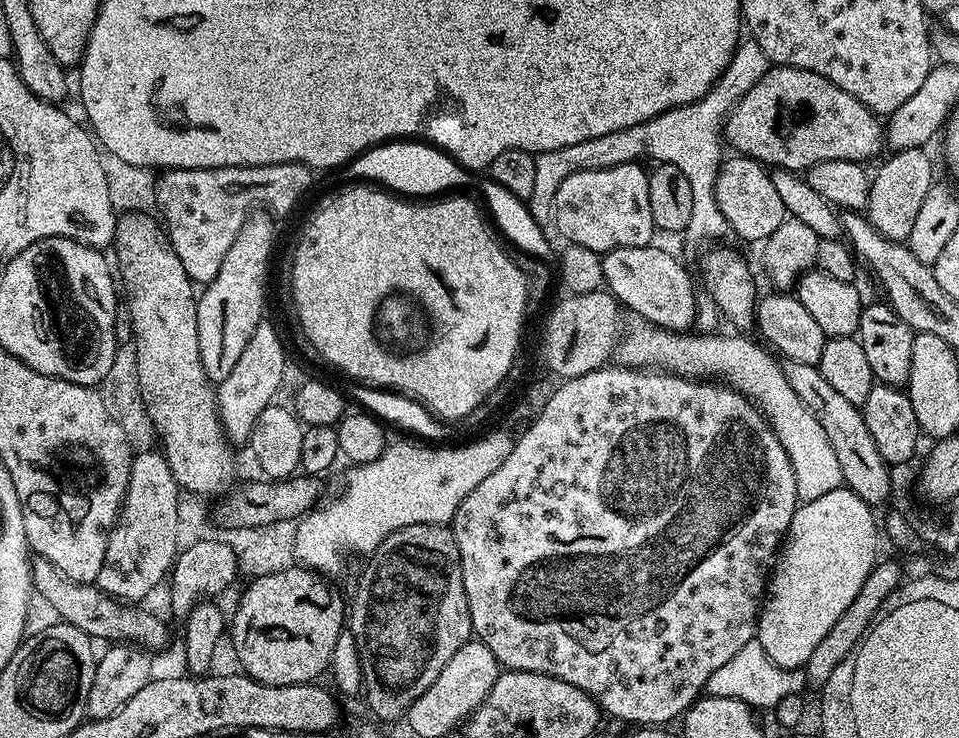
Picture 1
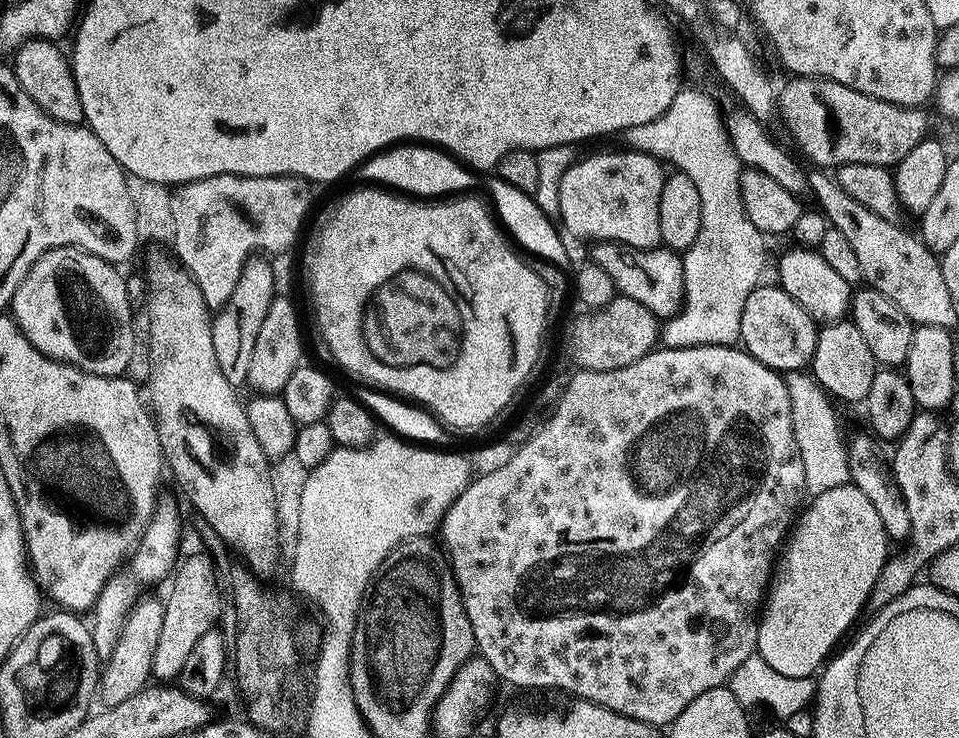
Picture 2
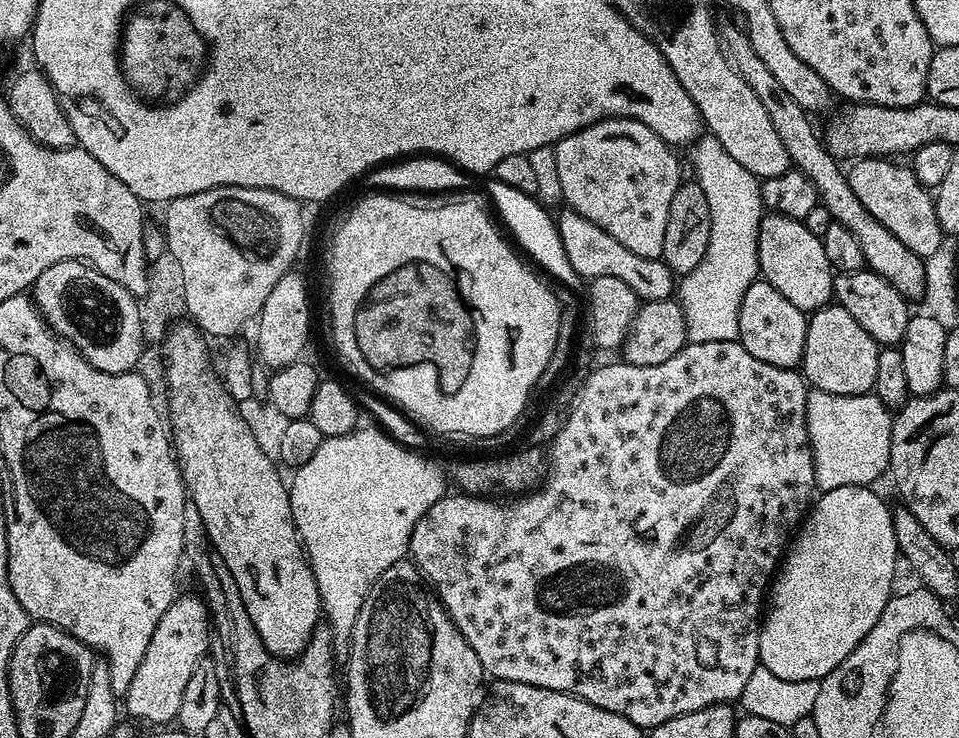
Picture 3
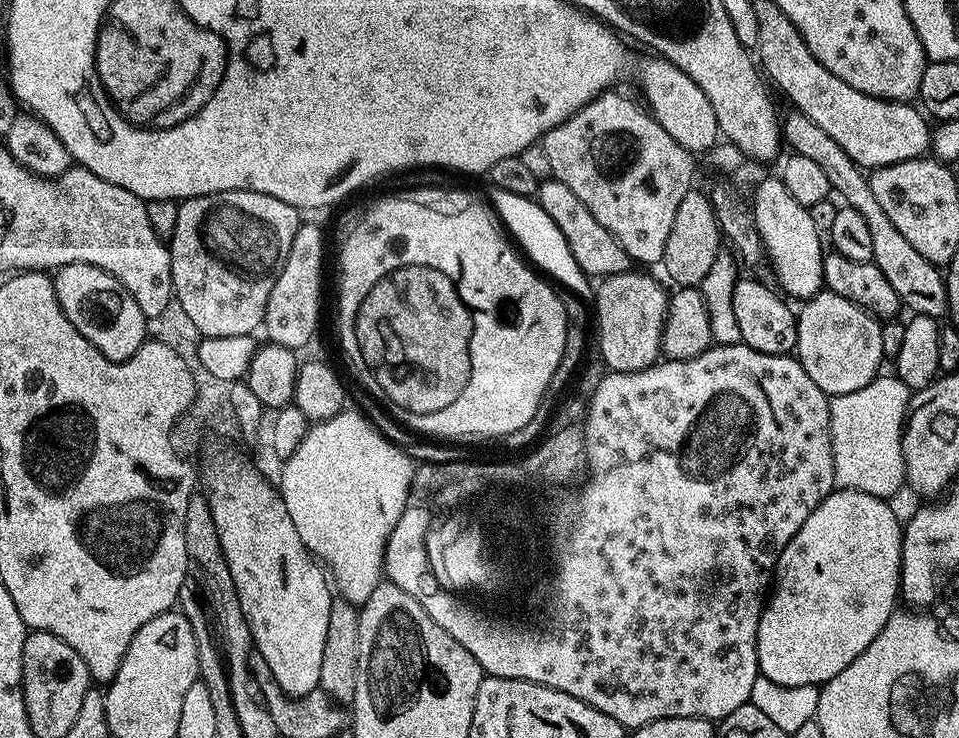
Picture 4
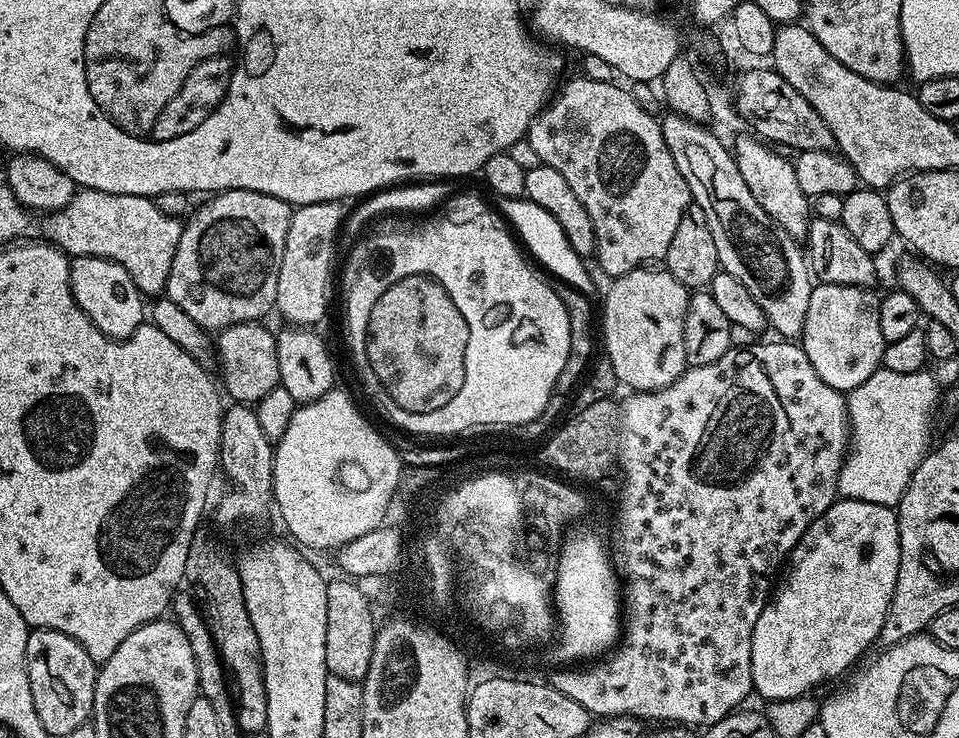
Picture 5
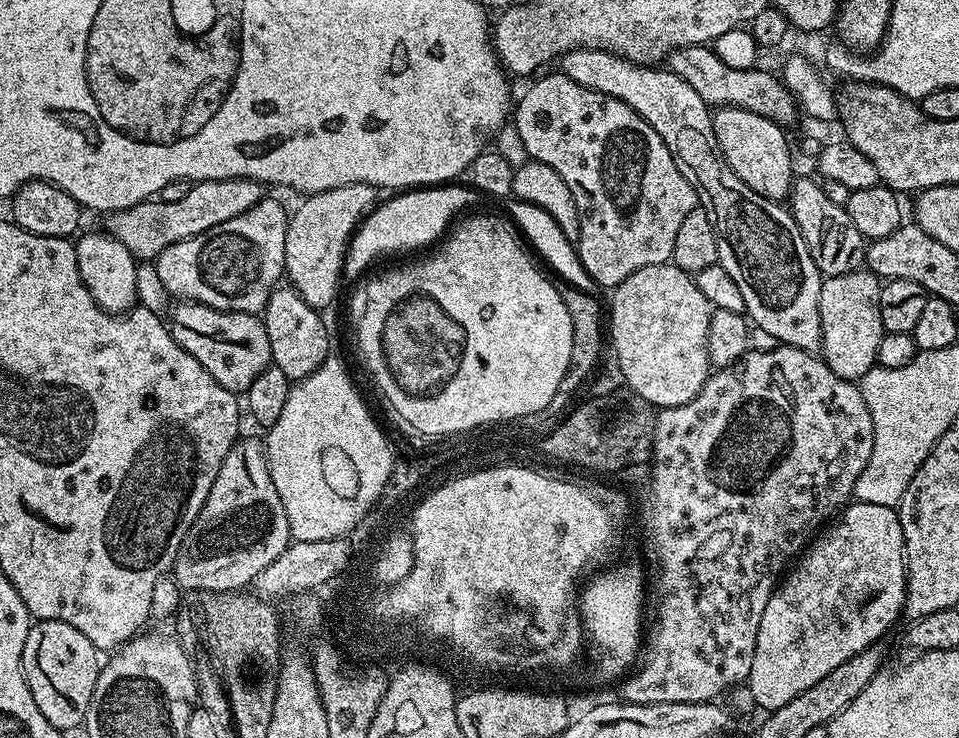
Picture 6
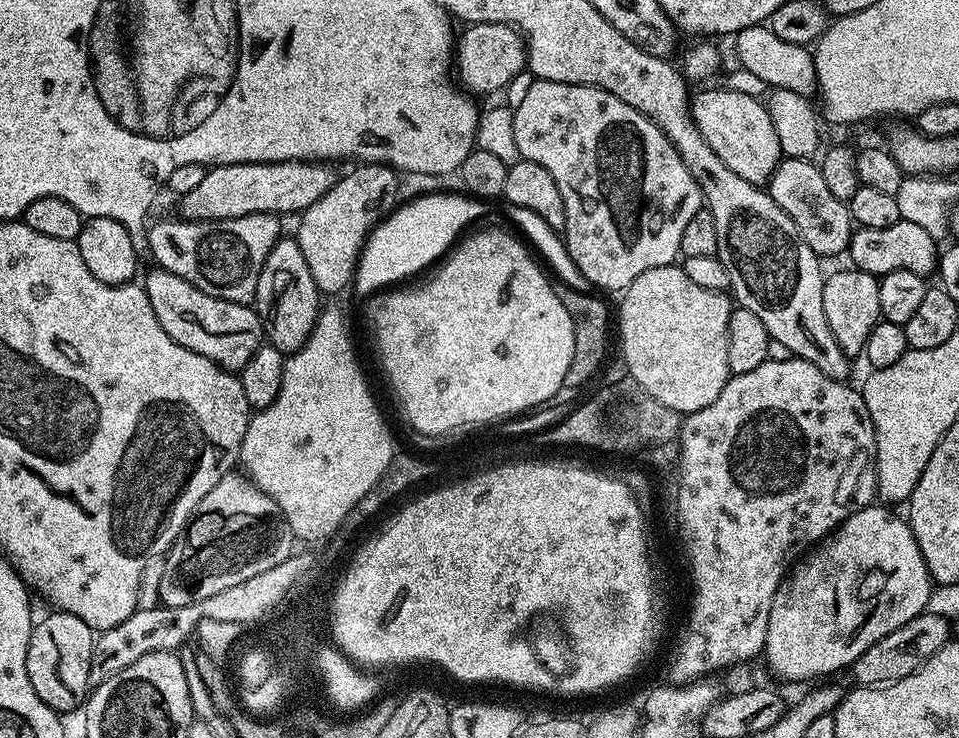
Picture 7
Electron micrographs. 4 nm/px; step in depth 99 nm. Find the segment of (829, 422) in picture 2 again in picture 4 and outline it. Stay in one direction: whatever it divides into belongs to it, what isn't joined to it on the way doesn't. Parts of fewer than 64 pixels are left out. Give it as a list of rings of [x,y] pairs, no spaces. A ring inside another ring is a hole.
[[[894,374],[877,375],[862,390],[854,394],[833,396],[828,401],[830,410],[830,434],[832,435],[832,454],[836,488],[849,488],[855,492],[865,492],[871,496],[892,498],[901,487],[905,487],[903,436],[905,416],[908,415],[910,389]]]

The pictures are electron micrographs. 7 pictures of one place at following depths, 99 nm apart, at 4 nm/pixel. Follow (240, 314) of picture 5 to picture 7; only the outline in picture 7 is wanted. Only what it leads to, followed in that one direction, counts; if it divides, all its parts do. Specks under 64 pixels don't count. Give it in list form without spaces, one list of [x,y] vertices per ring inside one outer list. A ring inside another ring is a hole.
[[[275,212],[270,214],[246,214],[242,218],[229,220],[160,220],[148,232],[148,248],[159,267],[170,270],[170,274],[178,274],[178,278],[186,278],[198,290],[210,294],[214,298],[222,298],[226,302],[238,302],[251,305],[256,298],[258,274],[262,274],[262,266],[270,254],[270,250],[281,239],[281,217]]]

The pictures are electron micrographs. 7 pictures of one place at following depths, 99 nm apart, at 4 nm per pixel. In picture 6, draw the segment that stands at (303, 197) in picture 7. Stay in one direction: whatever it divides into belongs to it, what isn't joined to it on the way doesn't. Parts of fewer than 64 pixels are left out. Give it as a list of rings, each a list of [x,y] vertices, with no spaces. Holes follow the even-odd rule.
[[[202,180],[191,185],[192,188],[185,196],[180,196],[177,200],[160,200],[164,198],[153,198],[145,200],[142,204],[135,204],[121,212],[111,213],[112,228],[110,234],[130,250],[130,254],[136,257],[137,261],[155,261],[157,256],[162,254],[170,246],[174,246],[183,240],[194,238],[222,222],[230,222],[230,218],[238,218],[238,214],[246,214],[250,206],[254,206],[262,199],[265,199],[265,185],[256,180]]]

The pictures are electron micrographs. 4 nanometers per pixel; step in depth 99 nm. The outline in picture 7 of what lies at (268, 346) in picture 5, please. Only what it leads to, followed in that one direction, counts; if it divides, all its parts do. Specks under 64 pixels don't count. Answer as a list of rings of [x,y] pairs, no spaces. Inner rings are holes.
[[[152,266],[145,274],[142,287],[150,298],[150,306],[154,306],[154,318],[158,318],[162,330],[166,330],[178,346],[186,346],[186,350],[210,358],[210,362],[227,372],[239,373],[265,343],[264,327],[255,307],[214,298],[186,282],[186,278],[178,278],[178,274],[170,274],[170,270],[159,266]]]

